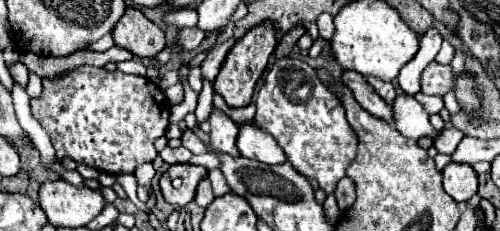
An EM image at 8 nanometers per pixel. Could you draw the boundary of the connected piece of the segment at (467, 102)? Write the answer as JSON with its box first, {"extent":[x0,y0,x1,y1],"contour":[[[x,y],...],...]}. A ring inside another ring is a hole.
{"extent":[456,74,478,110],"contour":[[[468,74],[456,80],[456,98],[464,110],[478,110],[478,94],[474,92],[474,82]]]}

